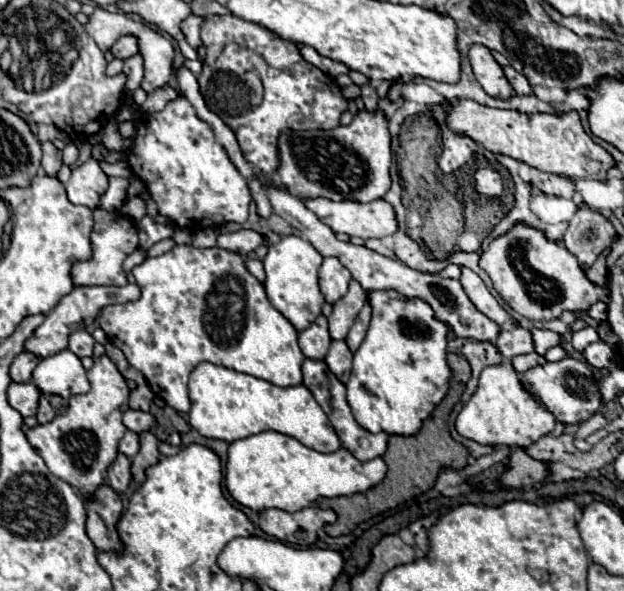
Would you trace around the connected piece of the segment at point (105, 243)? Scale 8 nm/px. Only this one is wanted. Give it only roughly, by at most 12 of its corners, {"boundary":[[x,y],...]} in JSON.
{"boundary":[[94,209],[92,259],[72,265],[74,287],[126,285],[138,249],[134,221]]}

